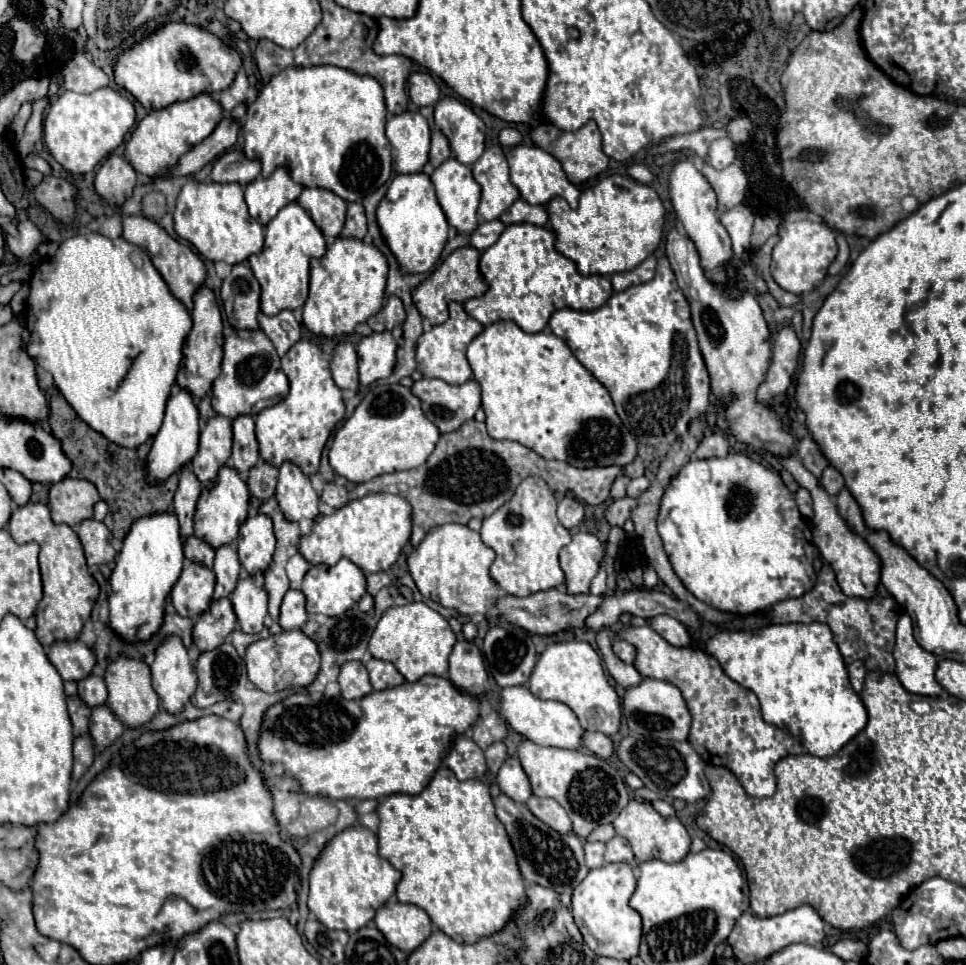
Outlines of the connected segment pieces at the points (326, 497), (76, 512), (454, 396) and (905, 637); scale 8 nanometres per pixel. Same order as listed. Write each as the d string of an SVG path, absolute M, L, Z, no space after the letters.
M326 484L320 498L322 498L324 504L328 504L334 510L338 510L340 506L346 506L348 500L350 500L348 490L344 486L340 486L340 484Z
M64 478L50 488L48 508L56 524L68 524L70 528L92 518L92 508L100 500L96 486L88 480Z
M422 378L410 388L422 400L422 410L440 432L452 432L462 422L474 418L480 408L480 384L468 380L460 386L452 386L438 378Z
M902 614L896 628L896 646L892 652L896 660L896 676L900 684L918 696L940 696L942 686L934 678L936 656L928 654L912 634L912 620Z

